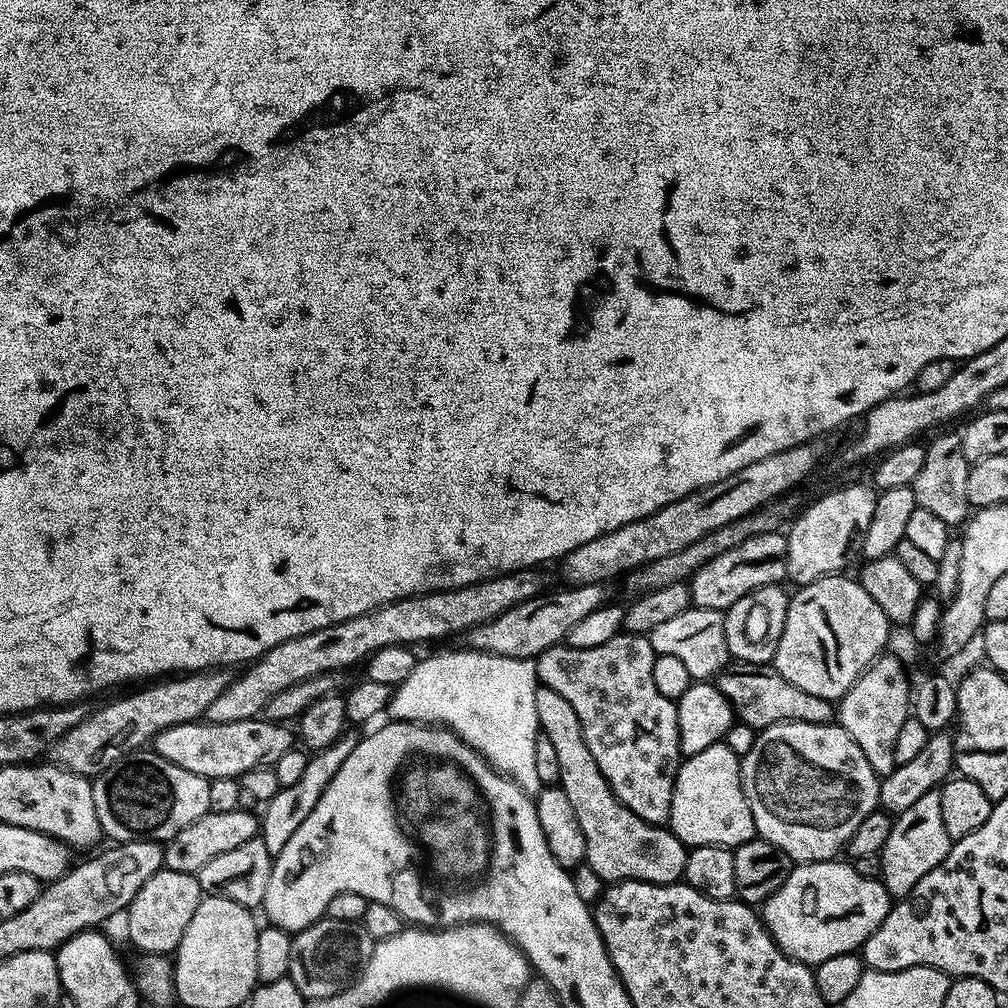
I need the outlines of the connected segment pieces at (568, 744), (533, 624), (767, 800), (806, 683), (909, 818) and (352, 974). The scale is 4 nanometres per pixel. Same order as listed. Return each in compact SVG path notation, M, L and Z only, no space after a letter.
M543 686L537 687L534 694L534 710L538 714L538 722L540 723L540 732L546 738L550 738L551 744L558 757L558 770L560 771L559 788L566 790L566 798L570 798L570 807L574 809L574 818L578 818L578 826L582 826L582 834L586 838L586 854L585 861L592 867L594 874L598 874L606 882L619 882L621 880L641 880L647 884L674 884L683 877L684 867L686 866L686 858L688 857L688 848L679 838L676 837L667 827L659 824L651 824L642 818L638 818L638 814L634 814L634 810L630 810L623 804L614 794L614 790L606 782L606 778L602 774L602 770L598 770L598 762L594 762L594 754L590 754L590 746L586 746L586 738L582 734L582 722L578 718L578 714L574 714L574 710L570 707L570 702L566 702L566 698L562 698L562 694L558 694L554 690Z
M604 584L560 586L557 592L548 590L526 602L518 602L518 606L510 606L510 610L498 614L498 618L490 618L468 629L467 647L491 656L532 660L540 656L542 650L550 650L556 644L565 643L574 625L582 622L586 614L594 614L594 610L604 607L609 599L606 589Z
M780 723L761 729L750 754L740 761L740 781L754 818L756 836L784 852L792 862L839 857L858 822L877 811L880 780L846 730L837 723Z
M833 574L823 576L809 584L797 587L788 602L786 626L782 630L782 638L778 642L778 650L774 667L786 678L786 682L794 682L798 690L806 690L806 694L818 694L818 698L838 702L854 686L854 682L865 670L872 667L873 660L885 651L888 644L888 628L890 622L886 614L882 614L882 606L866 594L859 579L847 580L847 575Z
M933 790L922 795L910 810L899 813L892 821L892 829L886 838L886 846L879 854L880 879L883 880L889 896L906 898L942 858L951 850L954 841L946 834L942 823L942 802L939 791Z
M327 918L316 920L292 936L287 979L298 986L305 1001L319 1002L334 998L345 992L368 965L373 943L372 935L365 930L363 923L351 924Z

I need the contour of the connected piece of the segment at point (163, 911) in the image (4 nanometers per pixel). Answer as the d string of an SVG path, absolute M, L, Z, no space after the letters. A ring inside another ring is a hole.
M159 868L154 878L148 879L142 885L142 890L134 894L130 906L126 909L123 920L125 919L124 928L128 931L129 942L140 954L168 956L175 953L178 942L182 942L182 934L186 934L190 918L194 918L194 910L198 910L201 899L199 875Z

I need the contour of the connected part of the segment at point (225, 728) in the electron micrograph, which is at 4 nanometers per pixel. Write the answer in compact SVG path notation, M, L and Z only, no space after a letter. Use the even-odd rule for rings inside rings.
M267 718L217 724L198 719L162 730L150 744L166 762L174 762L174 766L182 766L182 770L190 770L190 774L205 776L208 781L231 776L239 778L255 768L276 765L278 758L293 748L294 732L288 728L291 727L287 723Z

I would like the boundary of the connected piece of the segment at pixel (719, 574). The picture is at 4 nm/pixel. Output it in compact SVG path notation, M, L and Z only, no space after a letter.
M783 531L763 532L754 538L746 538L746 542L738 542L734 550L726 550L726 554L718 554L718 558L710 558L687 581L688 589L692 595L695 607L706 610L718 610L724 612L738 598L746 598L754 590L762 586L780 584L788 575L786 566L786 550L788 549L788 537Z

